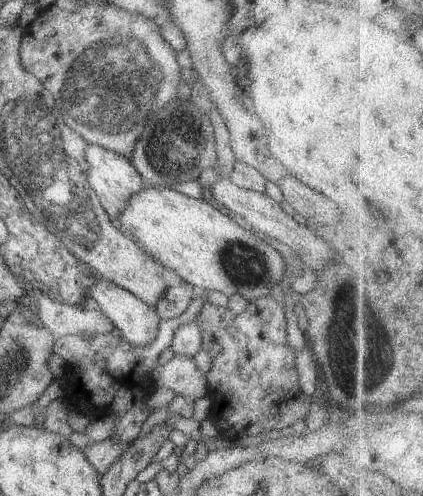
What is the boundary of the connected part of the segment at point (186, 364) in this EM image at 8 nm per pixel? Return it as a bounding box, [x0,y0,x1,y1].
[151,354,206,400]

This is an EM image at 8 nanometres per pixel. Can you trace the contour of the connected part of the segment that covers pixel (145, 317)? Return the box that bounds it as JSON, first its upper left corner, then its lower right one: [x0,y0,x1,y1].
[87,276,161,346]

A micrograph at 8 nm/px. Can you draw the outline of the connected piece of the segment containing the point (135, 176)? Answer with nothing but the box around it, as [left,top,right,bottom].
[83,143,145,221]

